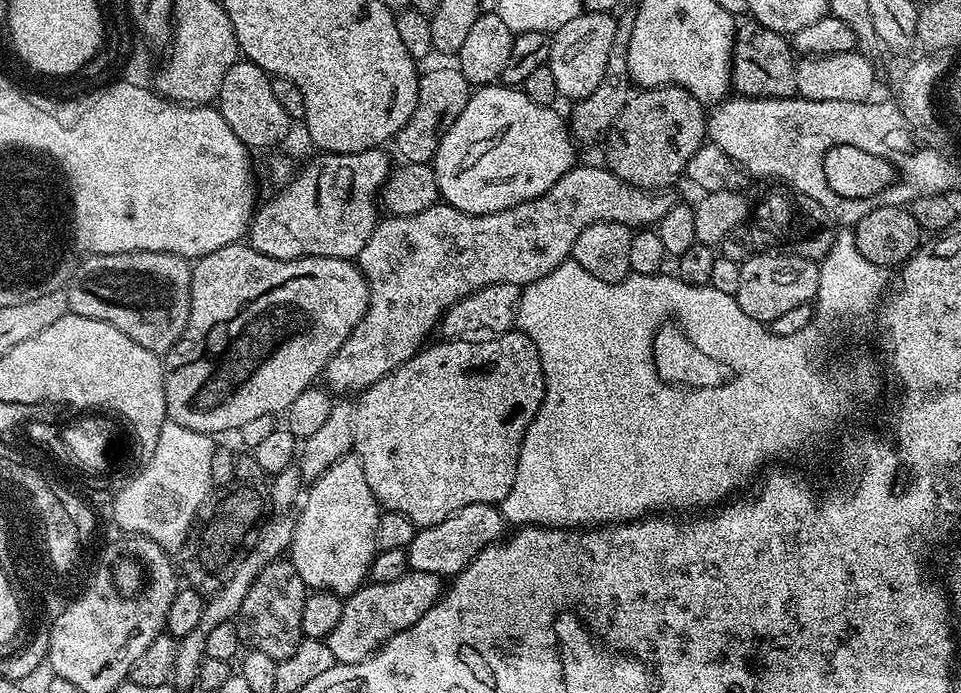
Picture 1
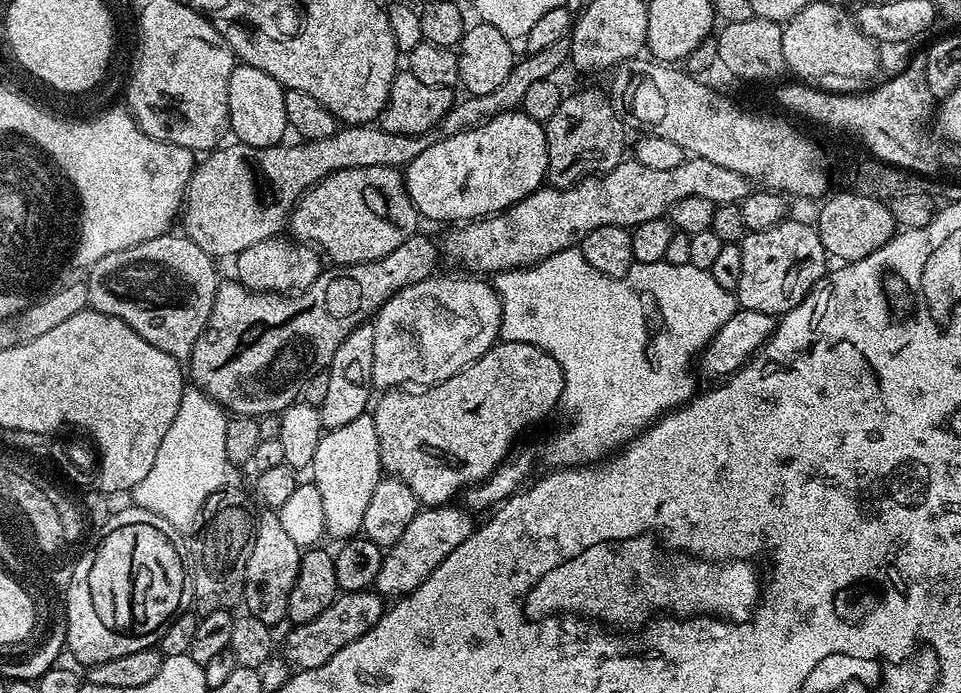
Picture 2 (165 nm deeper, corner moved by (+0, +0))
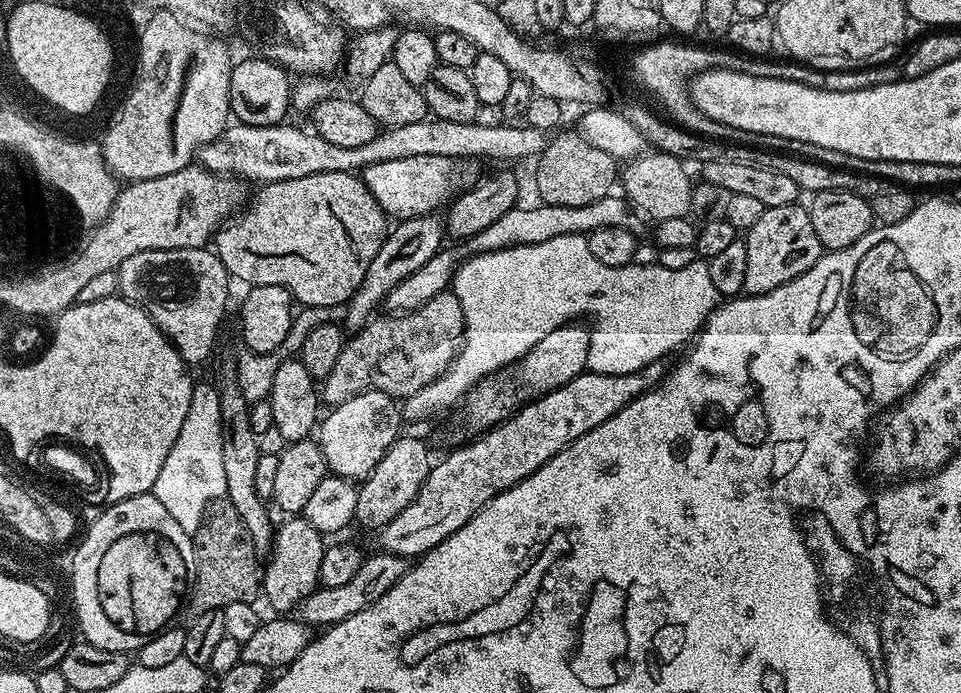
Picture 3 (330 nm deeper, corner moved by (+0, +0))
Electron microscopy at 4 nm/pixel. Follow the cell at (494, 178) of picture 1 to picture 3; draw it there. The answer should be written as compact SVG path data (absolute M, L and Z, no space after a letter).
M454 157L395 158L394 161L376 162L363 169L365 186L374 194L385 216L399 222L411 216L426 216L443 209L457 194L473 183L471 163Z

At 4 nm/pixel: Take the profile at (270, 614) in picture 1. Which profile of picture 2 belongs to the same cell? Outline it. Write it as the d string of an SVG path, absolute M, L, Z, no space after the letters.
M272 510L261 511L254 524L250 559L246 561L246 582L242 601L247 615L276 626L288 615L288 595L294 590L294 582L298 578L302 549L294 542L294 538L286 535L279 515Z

